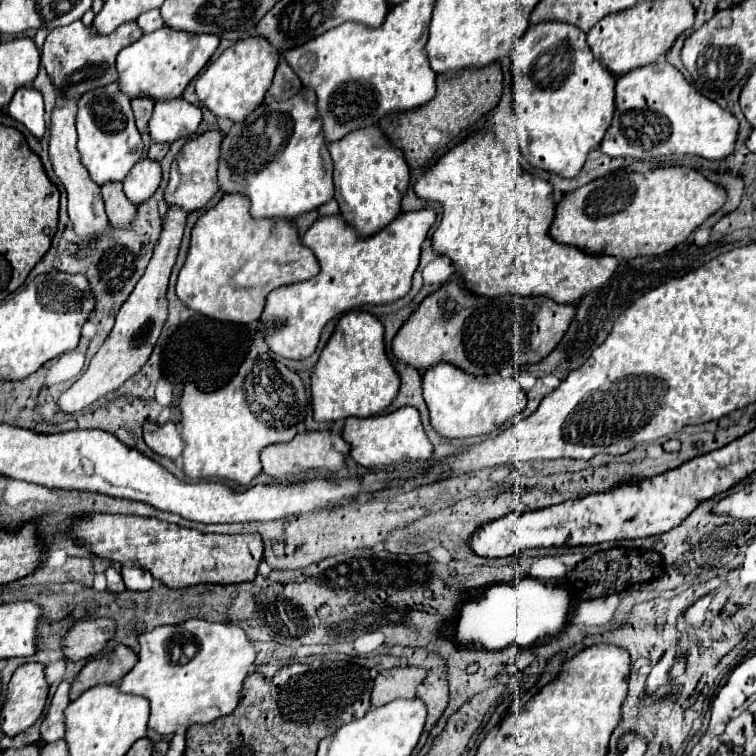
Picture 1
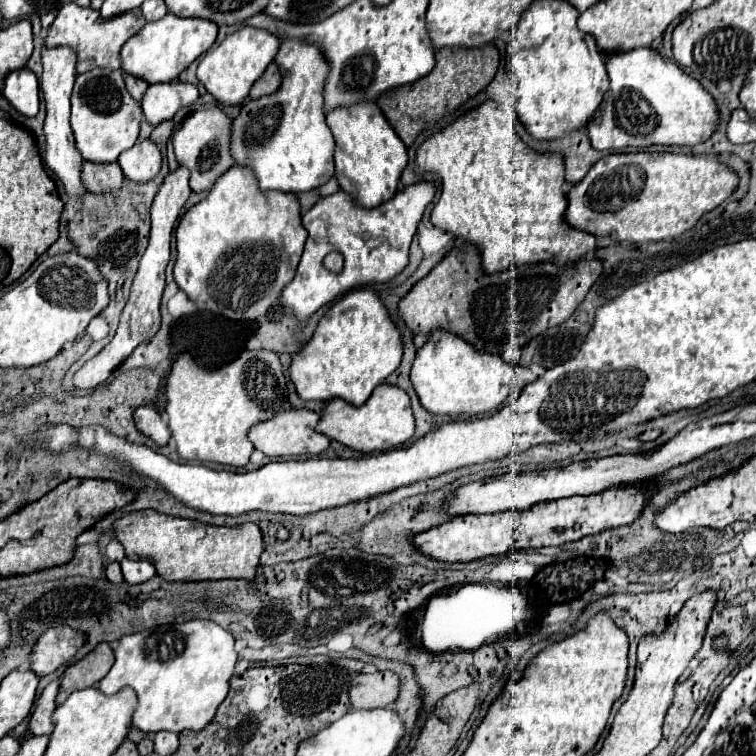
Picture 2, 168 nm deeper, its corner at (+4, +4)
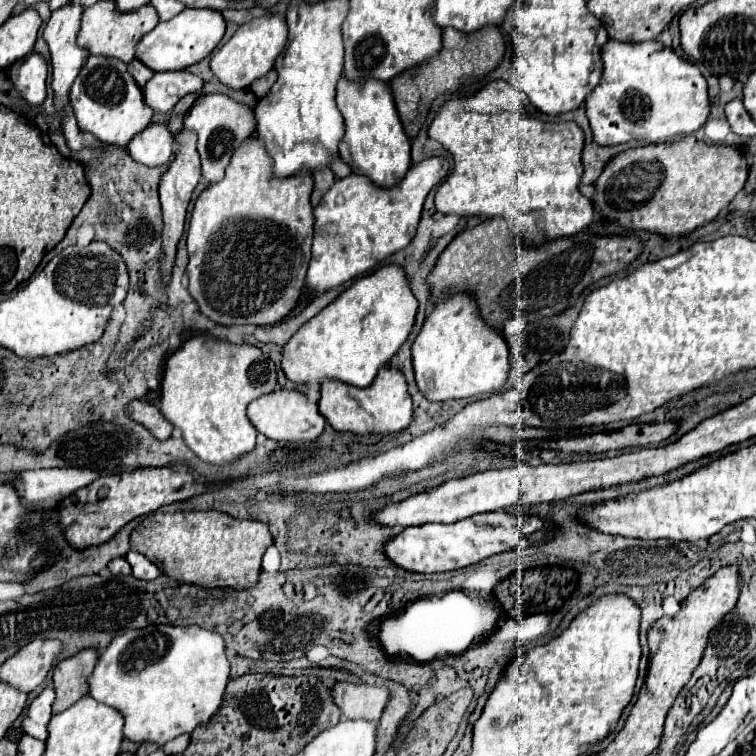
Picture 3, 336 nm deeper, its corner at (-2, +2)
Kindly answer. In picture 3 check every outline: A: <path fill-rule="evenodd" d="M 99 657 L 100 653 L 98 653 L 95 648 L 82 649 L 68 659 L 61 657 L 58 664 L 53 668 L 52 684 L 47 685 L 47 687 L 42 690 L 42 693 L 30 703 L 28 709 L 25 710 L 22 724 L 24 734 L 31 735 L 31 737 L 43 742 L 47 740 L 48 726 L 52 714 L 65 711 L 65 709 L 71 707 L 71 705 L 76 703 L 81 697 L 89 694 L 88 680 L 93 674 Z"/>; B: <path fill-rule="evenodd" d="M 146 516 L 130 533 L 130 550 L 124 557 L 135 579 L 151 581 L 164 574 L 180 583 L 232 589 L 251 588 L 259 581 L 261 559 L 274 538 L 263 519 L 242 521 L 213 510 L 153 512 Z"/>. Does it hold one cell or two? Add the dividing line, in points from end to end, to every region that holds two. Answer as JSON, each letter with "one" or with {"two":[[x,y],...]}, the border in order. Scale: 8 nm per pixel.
{"A":{"two":[[52,683],[55,694],[51,706],[52,713]]},"B":{"two":[[130,550],[136,550],[144,554],[162,573]]}}

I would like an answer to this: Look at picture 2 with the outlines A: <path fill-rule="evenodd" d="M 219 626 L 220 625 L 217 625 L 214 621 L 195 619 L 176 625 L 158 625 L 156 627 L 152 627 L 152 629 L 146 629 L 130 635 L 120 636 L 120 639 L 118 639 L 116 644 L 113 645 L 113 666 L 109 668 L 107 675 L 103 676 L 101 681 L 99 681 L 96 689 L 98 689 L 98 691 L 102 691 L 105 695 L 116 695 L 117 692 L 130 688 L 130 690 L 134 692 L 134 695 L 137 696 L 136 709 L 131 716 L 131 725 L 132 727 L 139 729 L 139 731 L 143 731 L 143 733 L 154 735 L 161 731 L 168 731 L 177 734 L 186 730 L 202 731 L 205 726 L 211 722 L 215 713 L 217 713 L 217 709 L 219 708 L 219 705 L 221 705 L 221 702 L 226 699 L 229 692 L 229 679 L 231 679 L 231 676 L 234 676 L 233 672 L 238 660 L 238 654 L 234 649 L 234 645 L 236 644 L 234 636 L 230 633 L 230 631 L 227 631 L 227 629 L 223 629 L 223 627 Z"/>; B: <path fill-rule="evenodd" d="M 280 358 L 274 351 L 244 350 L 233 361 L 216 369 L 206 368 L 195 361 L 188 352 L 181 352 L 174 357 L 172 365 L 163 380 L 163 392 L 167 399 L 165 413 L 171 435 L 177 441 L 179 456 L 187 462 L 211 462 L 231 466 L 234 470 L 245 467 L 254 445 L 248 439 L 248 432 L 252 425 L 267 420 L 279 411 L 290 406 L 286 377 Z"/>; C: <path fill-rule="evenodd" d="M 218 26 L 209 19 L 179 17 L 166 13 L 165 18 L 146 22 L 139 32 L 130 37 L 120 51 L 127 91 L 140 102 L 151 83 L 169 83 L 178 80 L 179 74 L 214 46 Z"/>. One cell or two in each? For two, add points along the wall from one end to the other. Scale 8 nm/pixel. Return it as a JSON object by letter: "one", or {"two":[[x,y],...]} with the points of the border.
{"A":"one","B":"one","C":{"two":[[124,73],[143,78],[150,83]]}}

